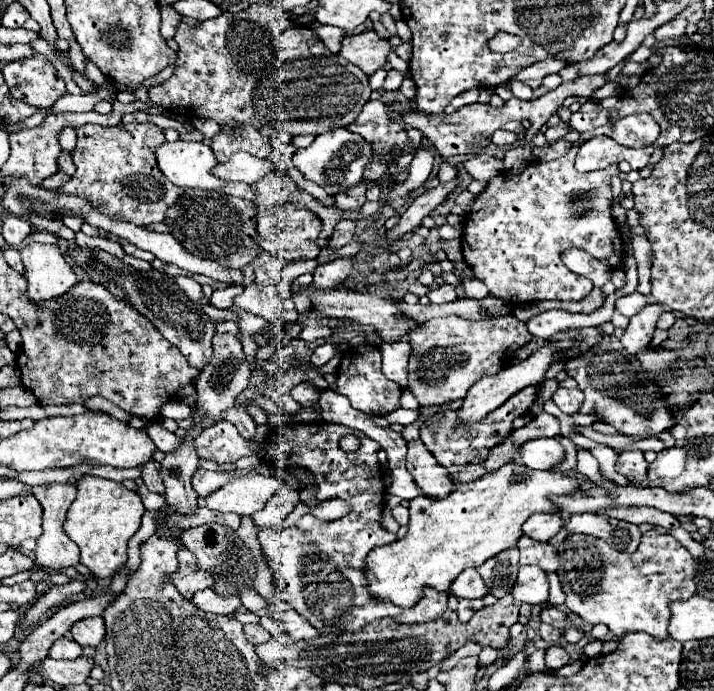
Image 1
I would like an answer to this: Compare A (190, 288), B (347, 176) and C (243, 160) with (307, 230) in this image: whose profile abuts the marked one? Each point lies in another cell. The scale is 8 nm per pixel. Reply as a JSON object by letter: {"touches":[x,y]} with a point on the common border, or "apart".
{"A":"apart","B":"apart","C":{"touches":[263,176]}}

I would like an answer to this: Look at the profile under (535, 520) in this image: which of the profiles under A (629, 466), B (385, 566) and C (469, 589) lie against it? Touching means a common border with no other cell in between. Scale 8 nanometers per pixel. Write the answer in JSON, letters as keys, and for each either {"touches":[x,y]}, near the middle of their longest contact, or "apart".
{"A":"apart","B":{"touches":[531,514]},"C":"apart"}

